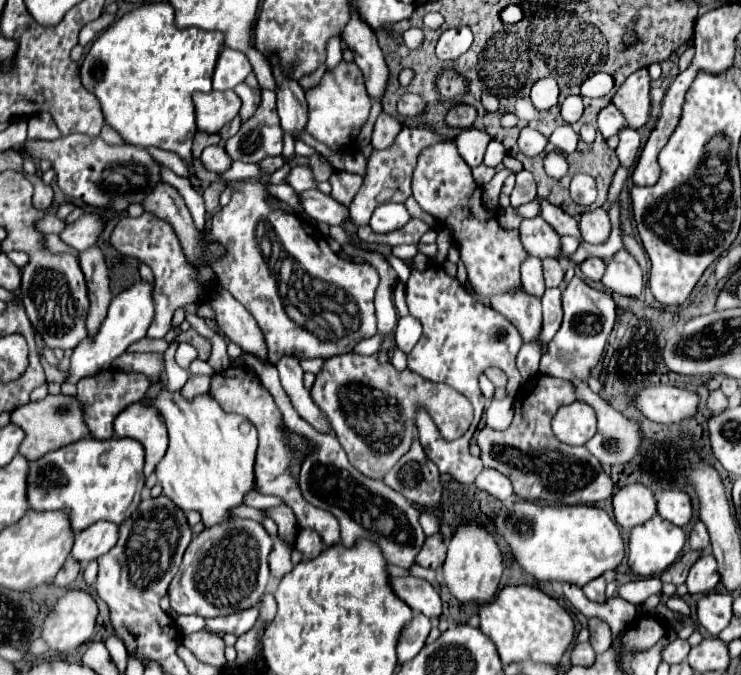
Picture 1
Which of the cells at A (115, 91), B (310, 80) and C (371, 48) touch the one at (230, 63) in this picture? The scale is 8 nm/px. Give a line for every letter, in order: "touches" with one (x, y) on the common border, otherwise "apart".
A: touches (215, 68)
B: apart
C: apart

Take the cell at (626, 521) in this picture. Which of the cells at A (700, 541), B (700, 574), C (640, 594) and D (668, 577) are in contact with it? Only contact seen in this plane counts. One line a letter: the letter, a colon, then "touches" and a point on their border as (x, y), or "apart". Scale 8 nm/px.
A: apart
B: apart
C: apart
D: apart

